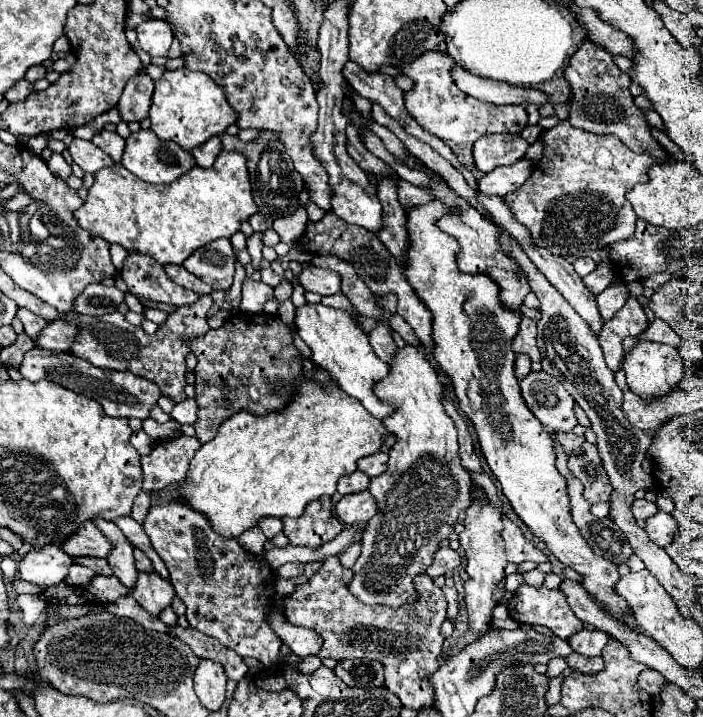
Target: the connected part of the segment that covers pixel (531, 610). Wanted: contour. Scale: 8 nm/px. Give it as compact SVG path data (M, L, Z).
M522 585L508 601L510 617L526 625L544 625L554 635L568 639L582 629L582 621L566 607L559 590Z

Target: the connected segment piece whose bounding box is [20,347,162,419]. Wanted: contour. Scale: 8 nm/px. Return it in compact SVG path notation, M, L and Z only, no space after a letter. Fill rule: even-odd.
M34 347L26 353L24 363L20 367L20 373L22 373L24 379L28 379L32 383L36 383L40 379L48 379L48 381L52 381L56 385L62 385L62 387L66 387L74 393L86 395L86 397L98 401L102 405L104 413L110 415L110 417L146 419L150 409L158 403L158 399L162 395L160 387L154 381L132 375L130 371L110 371L110 369L94 367L92 363L88 363L84 359L78 359L76 355L72 355L68 351L56 353L56 351Z

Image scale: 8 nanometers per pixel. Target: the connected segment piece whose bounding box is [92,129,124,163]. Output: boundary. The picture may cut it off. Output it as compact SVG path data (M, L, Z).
M98 131L92 141L96 143L96 147L100 147L104 153L108 153L116 163L120 163L122 151L124 151L124 139L116 133L116 131Z

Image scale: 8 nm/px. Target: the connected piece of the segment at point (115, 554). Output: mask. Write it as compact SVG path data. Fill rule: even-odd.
M92 519L92 521L96 521L98 527L102 527L102 531L110 535L110 539L114 539L114 551L108 555L108 563L114 575L120 579L120 583L132 591L136 585L136 577L138 577L138 569L134 565L134 555L132 555L132 545L112 521L104 521L104 519Z

